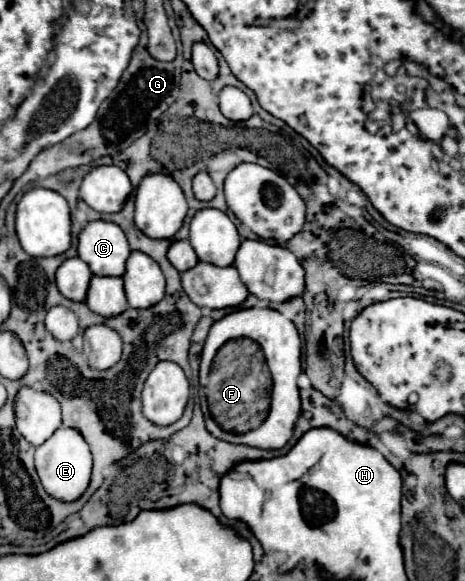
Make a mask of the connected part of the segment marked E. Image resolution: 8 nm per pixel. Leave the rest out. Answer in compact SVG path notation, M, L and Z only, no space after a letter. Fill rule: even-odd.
M59 427L43 445L35 451L35 467L39 473L39 479L49 495L61 501L73 501L77 499L89 485L91 477L91 449L85 441L85 437L71 427Z

